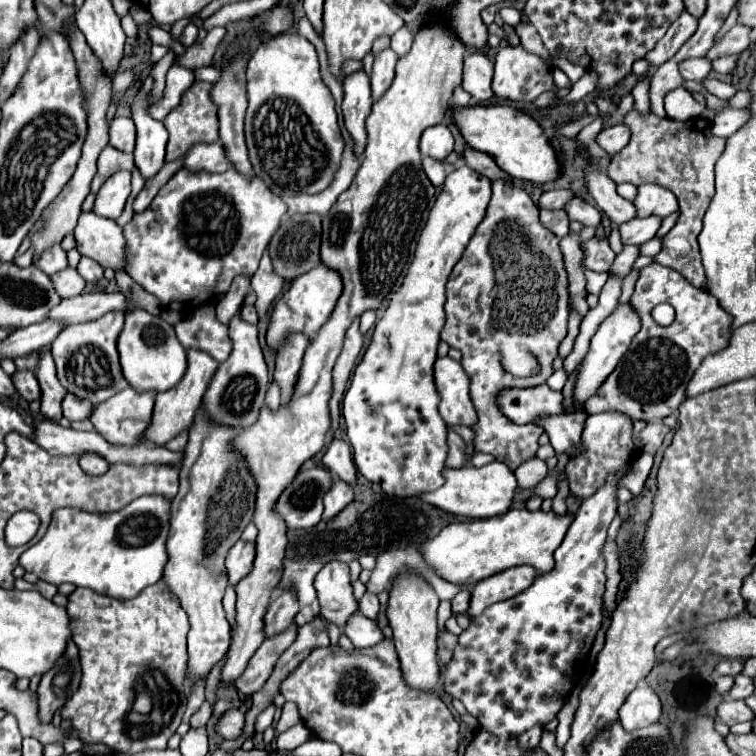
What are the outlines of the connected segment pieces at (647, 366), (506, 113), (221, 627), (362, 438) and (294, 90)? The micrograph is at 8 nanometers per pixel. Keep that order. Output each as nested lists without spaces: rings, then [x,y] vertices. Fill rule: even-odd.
[[[651,263],[641,269],[631,301],[641,319],[639,335],[635,335],[625,357],[617,363],[615,371],[605,379],[597,393],[585,401],[585,411],[589,415],[621,411],[631,419],[661,421],[663,417],[673,415],[687,399],[689,379],[703,359],[727,347],[733,317],[721,309],[719,301],[713,299],[711,293],[693,287],[681,273],[659,263]],[[659,303],[673,305],[677,313],[673,325],[661,327],[653,321],[651,311]]]
[[[467,105],[453,107],[451,117],[471,149],[491,155],[493,161],[515,179],[545,183],[559,175],[559,159],[555,149],[549,145],[543,129],[521,111],[509,105]]]
[[[197,413],[185,447],[185,459],[179,475],[179,493],[173,499],[171,529],[167,539],[169,561],[165,565],[163,581],[185,609],[191,629],[187,635],[189,661],[185,685],[193,687],[203,681],[209,671],[225,657],[229,649],[229,623],[221,605],[227,587],[225,559],[229,549],[239,541],[243,529],[253,519],[255,483],[249,469],[239,455],[231,451],[231,439],[239,431],[225,431],[223,427],[209,427]]]
[[[467,165],[457,167],[447,175],[435,205],[429,211],[429,219],[421,229],[413,261],[403,277],[403,283],[389,297],[389,305],[377,321],[371,343],[357,365],[351,385],[343,397],[343,417],[347,423],[347,439],[353,451],[353,461],[357,471],[371,483],[379,483],[381,491],[393,497],[417,497],[439,489],[445,483],[443,469],[447,459],[447,425],[439,415],[439,391],[433,379],[433,367],[437,361],[439,333],[445,323],[443,303],[445,303],[445,283],[447,277],[465,251],[469,239],[473,237],[477,225],[485,217],[485,209],[491,199],[491,181],[473,171]]]
[[[287,31],[281,37],[263,41],[247,63],[247,97],[249,107],[245,115],[245,139],[253,173],[265,181],[275,195],[321,193],[335,179],[341,165],[345,141],[339,131],[335,101],[321,79],[315,47],[299,33]]]

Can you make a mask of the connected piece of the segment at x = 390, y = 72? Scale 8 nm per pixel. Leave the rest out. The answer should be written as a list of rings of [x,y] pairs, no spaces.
[[[385,49],[375,55],[375,63],[371,71],[371,91],[375,97],[381,97],[389,89],[395,77],[395,61],[397,55],[393,49]]]

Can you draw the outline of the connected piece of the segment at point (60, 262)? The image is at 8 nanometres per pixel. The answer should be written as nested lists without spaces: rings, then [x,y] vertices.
[[[61,245],[53,247],[53,251],[45,251],[45,255],[41,255],[41,263],[37,265],[41,271],[45,271],[47,275],[53,275],[55,271],[67,269],[67,253],[61,249]]]

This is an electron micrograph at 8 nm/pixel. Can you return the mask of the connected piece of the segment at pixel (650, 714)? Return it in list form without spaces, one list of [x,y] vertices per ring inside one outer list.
[[[637,685],[619,709],[619,721],[625,731],[645,727],[661,717],[661,703],[649,685]]]

